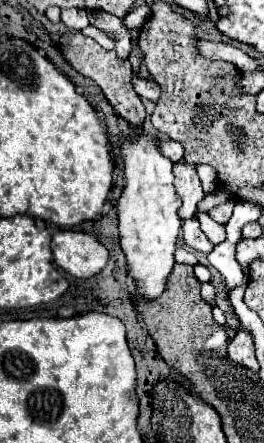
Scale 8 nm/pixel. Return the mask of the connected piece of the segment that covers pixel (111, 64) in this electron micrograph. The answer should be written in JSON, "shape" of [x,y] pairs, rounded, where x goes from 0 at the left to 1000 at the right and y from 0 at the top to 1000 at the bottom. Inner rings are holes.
{"shape":[[[258,72],[242,81],[227,81],[227,117],[250,131],[250,140],[265,140],[265,149],[280,158],[295,158],[311,172],[348,176],[394,208],[402,226],[432,239],[432,248],[500,284],[530,284],[545,275],[545,239],[530,217],[508,208],[500,199],[500,153],[492,140],[462,140],[439,117],[424,113],[394,113],[371,95],[356,95],[348,86],[326,86],[311,72]]]}

